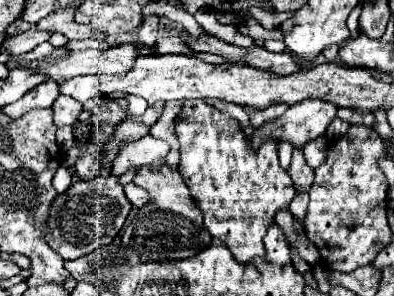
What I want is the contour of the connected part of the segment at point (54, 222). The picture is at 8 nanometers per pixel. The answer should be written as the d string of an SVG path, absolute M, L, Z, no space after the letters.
M99 175L85 181L75 181L65 195L57 195L55 203L51 205L51 219L45 227L45 239L49 247L63 259L79 259L103 245L109 245L121 231L129 211L131 203L127 201L115 175Z

